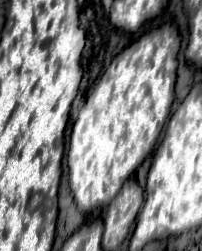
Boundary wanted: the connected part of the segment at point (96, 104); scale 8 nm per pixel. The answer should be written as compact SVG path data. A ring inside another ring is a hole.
M166 23L160 25L158 29L144 33L112 59L110 67L100 77L100 83L96 83L92 93L88 95L86 105L80 109L80 115L74 121L70 135L70 149L68 149L70 191L82 213L108 205L114 199L114 195L120 191L122 183L138 169L138 165L154 149L162 125L170 113L170 105L174 101L174 83L176 83L176 67L178 67L176 57L180 51L180 43L182 37L174 23Z

